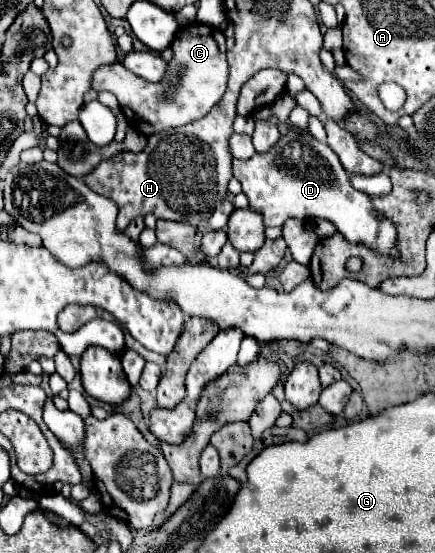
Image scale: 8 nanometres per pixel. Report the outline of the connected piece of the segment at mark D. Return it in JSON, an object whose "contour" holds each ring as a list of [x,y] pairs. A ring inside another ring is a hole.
{"contour":[[[308,131],[286,133],[276,141],[276,145],[270,151],[254,153],[246,161],[234,159],[232,169],[234,169],[234,177],[242,183],[242,191],[250,201],[250,209],[258,211],[264,217],[266,227],[282,227],[286,219],[312,221],[314,217],[318,217],[318,219],[330,221],[346,241],[360,243],[360,245],[376,251],[378,255],[384,255],[384,257],[388,255],[390,259],[400,259],[400,251],[396,245],[398,233],[396,233],[396,227],[392,225],[392,221],[374,209],[370,195],[352,187],[350,175],[342,167],[338,155],[326,143],[314,139]]]}

